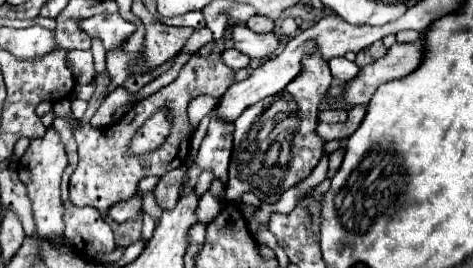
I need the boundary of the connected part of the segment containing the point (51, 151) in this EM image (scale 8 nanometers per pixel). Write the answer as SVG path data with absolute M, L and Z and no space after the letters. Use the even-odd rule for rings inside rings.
M47 128L43 138L31 140L29 150L23 154L19 160L19 178L27 186L29 200L33 204L33 214L35 214L35 224L37 224L37 234L41 240L49 240L49 234L61 234L65 224L63 224L63 202L61 202L61 174L67 168L67 156L65 156L65 146L61 142L61 136L57 134L55 128Z

